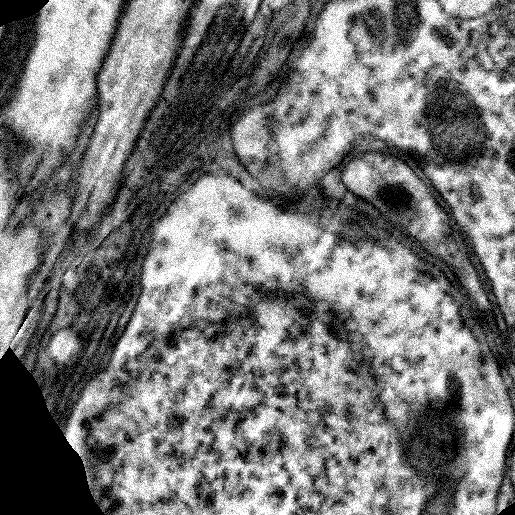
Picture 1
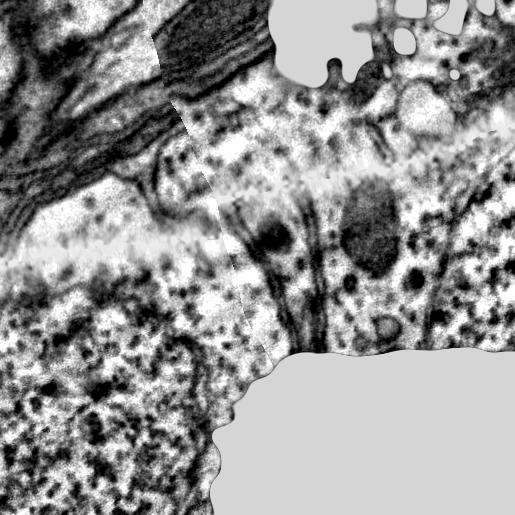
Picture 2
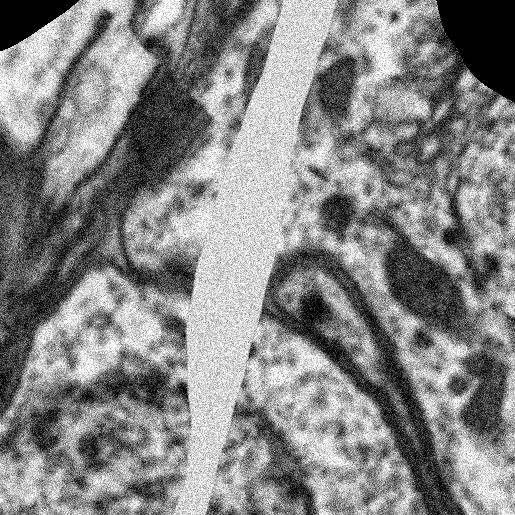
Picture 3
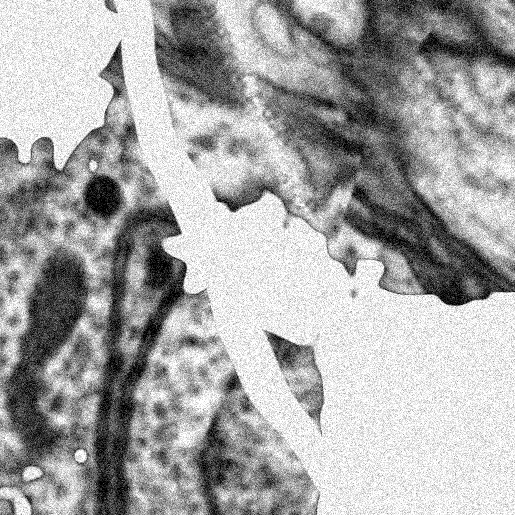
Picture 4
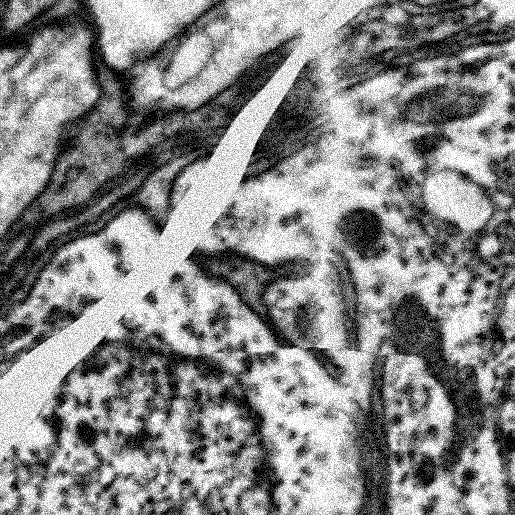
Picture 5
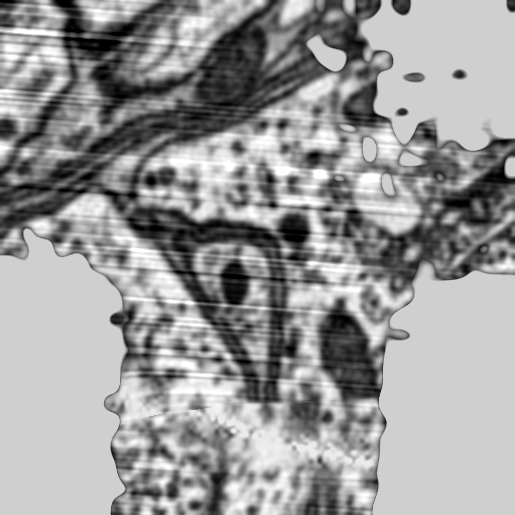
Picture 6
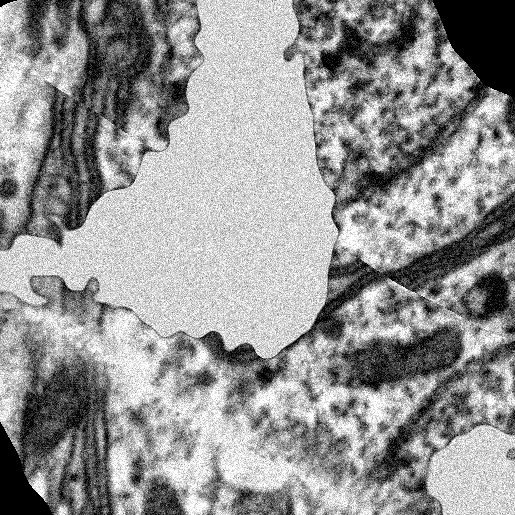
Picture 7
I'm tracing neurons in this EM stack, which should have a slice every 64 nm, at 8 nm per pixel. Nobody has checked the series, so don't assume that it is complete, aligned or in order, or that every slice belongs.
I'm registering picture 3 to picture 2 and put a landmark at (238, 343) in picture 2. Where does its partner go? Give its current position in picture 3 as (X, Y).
(299, 400)

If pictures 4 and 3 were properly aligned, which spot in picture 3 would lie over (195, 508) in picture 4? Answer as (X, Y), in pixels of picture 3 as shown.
(328, 507)

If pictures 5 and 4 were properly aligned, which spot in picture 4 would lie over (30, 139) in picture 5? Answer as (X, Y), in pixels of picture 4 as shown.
(421, 140)

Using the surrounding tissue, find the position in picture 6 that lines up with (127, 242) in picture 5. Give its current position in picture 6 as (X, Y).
(83, 225)

